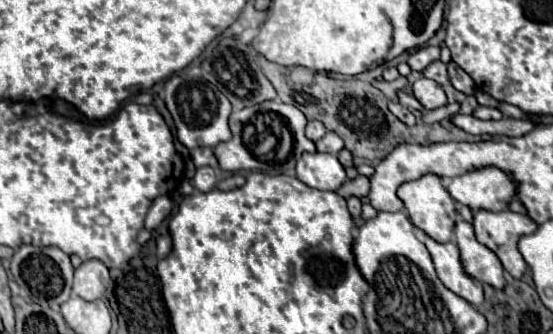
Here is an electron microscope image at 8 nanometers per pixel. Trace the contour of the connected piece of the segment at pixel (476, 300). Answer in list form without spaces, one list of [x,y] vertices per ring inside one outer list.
[[[417,230],[417,236],[427,246],[439,280],[457,296],[465,298],[469,304],[479,306],[483,302],[483,286],[479,280],[473,280],[469,274],[465,274],[461,260],[459,260],[459,248],[455,242],[435,242],[425,232]]]

